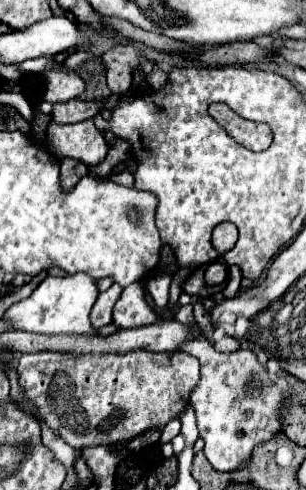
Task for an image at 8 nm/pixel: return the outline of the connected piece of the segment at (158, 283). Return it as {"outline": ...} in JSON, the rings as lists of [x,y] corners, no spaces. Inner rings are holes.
{"outline":[[[159,272],[159,274],[161,274],[161,276],[149,278],[147,290],[149,290],[155,306],[157,306],[157,308],[163,308],[163,306],[167,306],[167,302],[169,302],[169,286],[171,286],[171,278],[173,278],[173,276],[171,276],[169,272]]]}

